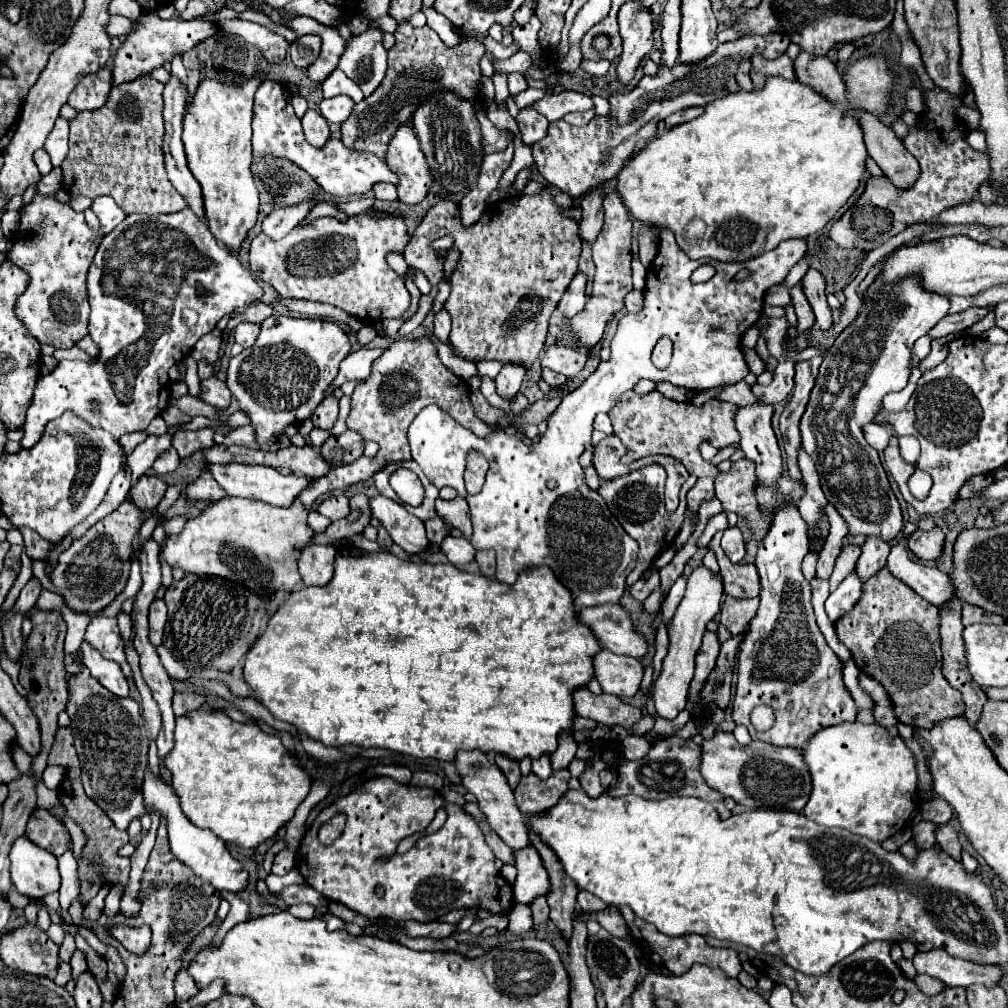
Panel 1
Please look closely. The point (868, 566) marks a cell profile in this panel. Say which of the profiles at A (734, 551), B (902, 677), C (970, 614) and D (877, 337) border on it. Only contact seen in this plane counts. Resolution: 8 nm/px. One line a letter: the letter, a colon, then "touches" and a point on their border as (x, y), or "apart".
A: apart
B: touches (874, 573)
C: apart
D: touches (878, 538)

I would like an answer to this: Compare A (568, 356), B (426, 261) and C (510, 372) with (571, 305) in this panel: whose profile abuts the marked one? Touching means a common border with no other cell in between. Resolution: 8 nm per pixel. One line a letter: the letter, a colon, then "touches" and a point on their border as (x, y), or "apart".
A: apart
B: touches (567, 288)
C: apart

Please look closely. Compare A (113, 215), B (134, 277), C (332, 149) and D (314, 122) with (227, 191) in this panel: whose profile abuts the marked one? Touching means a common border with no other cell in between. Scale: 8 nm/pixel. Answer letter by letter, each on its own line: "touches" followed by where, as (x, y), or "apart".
A: apart
B: touches (218, 241)
C: touches (252, 117)
D: apart

